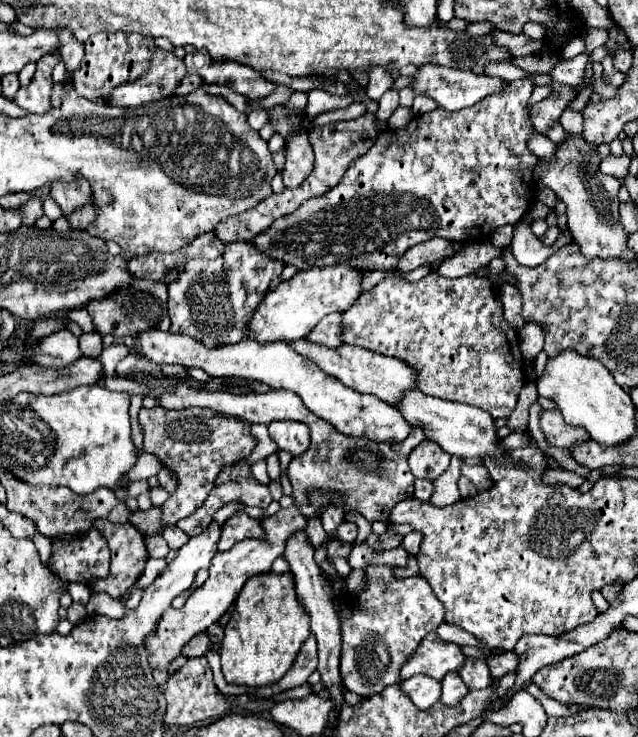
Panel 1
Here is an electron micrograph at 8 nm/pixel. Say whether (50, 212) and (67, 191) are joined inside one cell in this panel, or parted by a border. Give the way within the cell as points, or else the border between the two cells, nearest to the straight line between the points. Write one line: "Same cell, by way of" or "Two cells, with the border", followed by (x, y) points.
Two cells, with the border (49, 194), (55, 199), (55, 202), (59, 204), (60, 209), (63, 211), (64, 215)

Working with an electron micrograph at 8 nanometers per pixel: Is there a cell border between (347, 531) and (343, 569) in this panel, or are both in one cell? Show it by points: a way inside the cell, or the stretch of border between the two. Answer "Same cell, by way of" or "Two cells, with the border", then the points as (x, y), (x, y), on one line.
Two cells, with the border (332, 539), (335, 539), (336, 541), (342, 543), (351, 544)

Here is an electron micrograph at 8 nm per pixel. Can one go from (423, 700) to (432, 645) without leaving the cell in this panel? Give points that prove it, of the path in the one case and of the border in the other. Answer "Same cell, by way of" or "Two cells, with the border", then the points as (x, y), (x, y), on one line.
Two cells, with the border (402, 680), (411, 678), (411, 676), (427, 675), (428, 677), (434, 678), (435, 680), (441, 681)

